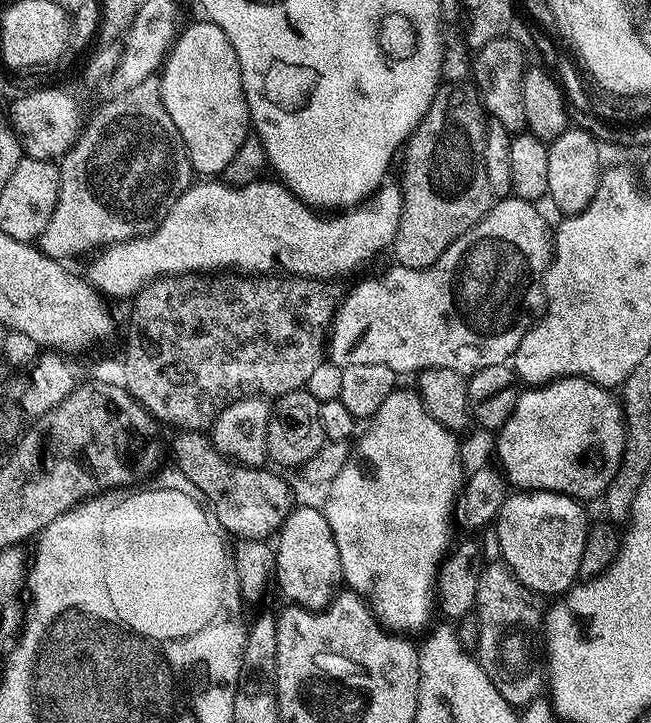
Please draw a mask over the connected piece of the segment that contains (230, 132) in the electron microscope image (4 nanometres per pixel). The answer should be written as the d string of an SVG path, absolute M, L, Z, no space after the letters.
M203 22L192 24L175 37L170 51L162 64L162 75L159 77L160 97L174 118L174 126L178 126L178 134L182 134L182 142L188 151L193 173L204 178L219 177L230 166L230 158L238 154L242 142L250 135L250 117L248 103L244 97L244 87L240 77L240 63L236 57L234 46L230 46L230 38L216 24Z

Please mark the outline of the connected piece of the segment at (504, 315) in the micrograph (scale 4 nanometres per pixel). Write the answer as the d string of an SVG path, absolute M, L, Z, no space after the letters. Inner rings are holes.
M504 198L493 203L491 210L486 213L479 222L466 234L462 234L449 248L438 257L429 268L402 268L392 266L385 276L377 280L364 280L348 297L339 301L336 315L330 329L330 359L339 368L345 368L351 364L365 362L378 362L378 366L390 366L398 374L404 372L419 373L426 368L445 368L446 370L458 370L465 374L471 374L478 370L486 370L486 366L498 366L508 364L516 355L522 338L536 323L538 317L546 307L544 298L544 276L548 273L548 266L552 263L554 255L554 236L550 231L550 224L540 217L540 212L535 203L530 200L517 200Z

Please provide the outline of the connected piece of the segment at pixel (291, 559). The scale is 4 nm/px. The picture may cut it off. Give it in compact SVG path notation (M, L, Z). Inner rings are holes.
M293 507L292 513L279 530L274 547L276 549L274 580L278 588L280 584L280 592L288 599L288 602L313 610L328 607L341 587L342 577L338 542L334 542L330 522L326 522L323 511L319 507Z

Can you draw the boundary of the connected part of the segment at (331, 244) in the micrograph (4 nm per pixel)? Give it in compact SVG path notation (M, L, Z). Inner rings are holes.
M261 178L257 180L255 184L247 184L241 188L231 187L223 182L193 183L191 188L187 188L187 190L181 194L178 198L178 202L174 202L174 206L166 214L166 218L152 233L150 233L150 235L139 236L136 240L127 240L122 244L113 244L104 251L101 251L99 255L95 257L97 260L92 264L92 276L90 275L91 283L107 297L128 296L127 298L132 298L135 297L136 293L139 292L148 281L155 280L161 276L167 274L198 274L203 270L224 270L227 269L224 267L228 265L232 268L245 268L246 271L244 272L248 274L268 274L272 272L270 271L271 268L277 264L278 267L285 268L285 273L295 274L300 278L332 278L328 276L344 274L354 269L358 264L364 263L366 260L370 259L371 256L382 251L383 248L387 249L396 236L398 222L400 221L400 215L402 214L402 202L404 201L400 194L399 183L392 182L391 184L391 182L385 182L381 184L363 204L355 208L341 211L339 214L325 215L328 217L323 220L323 218L320 217L323 215L321 215L319 211L309 208L308 205L302 203L289 188L285 188L283 184L277 182L275 179L272 180Z

